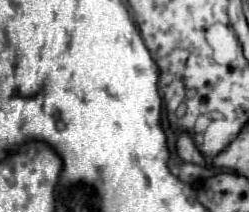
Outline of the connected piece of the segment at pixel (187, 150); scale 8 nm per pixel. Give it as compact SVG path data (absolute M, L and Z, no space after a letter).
M181 133L177 139L177 153L181 157L181 161L193 161L197 165L205 165L205 155L195 147L191 135Z

